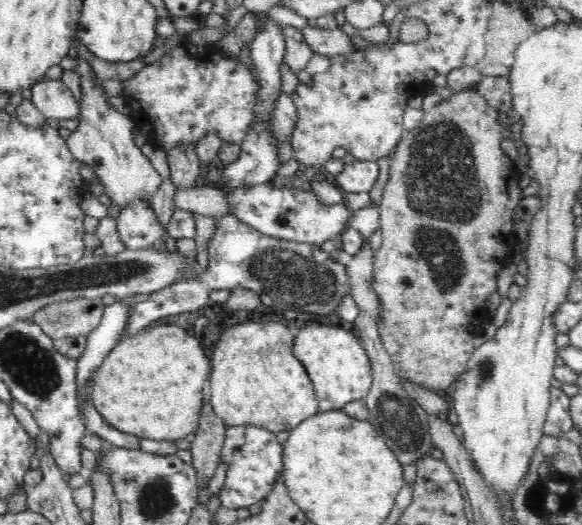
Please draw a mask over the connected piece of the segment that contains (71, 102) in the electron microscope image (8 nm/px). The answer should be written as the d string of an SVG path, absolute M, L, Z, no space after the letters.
M45 78L31 88L30 101L47 118L71 120L79 118L80 102L61 79Z

